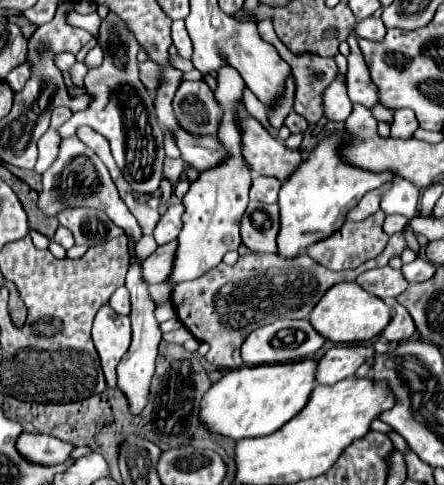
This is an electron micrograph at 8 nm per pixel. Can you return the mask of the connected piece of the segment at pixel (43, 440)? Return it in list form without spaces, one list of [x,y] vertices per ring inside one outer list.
[[[20,434],[16,440],[16,450],[24,460],[30,460],[30,464],[40,466],[56,466],[68,460],[72,446],[68,442],[62,442],[52,436],[42,434]]]

